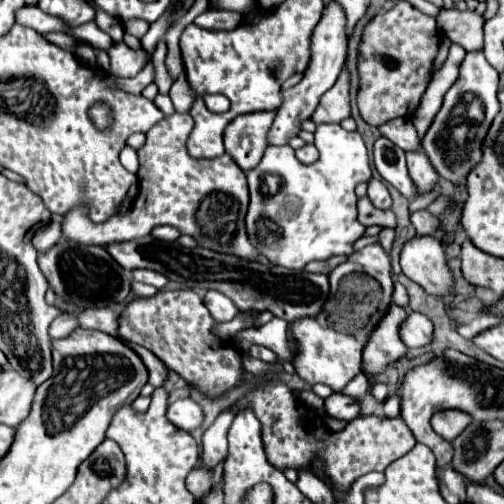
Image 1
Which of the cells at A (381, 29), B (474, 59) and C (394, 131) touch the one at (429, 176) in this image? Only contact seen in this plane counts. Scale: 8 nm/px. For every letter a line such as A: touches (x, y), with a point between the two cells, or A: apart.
A: apart
B: touches (431, 165)
C: touches (412, 151)

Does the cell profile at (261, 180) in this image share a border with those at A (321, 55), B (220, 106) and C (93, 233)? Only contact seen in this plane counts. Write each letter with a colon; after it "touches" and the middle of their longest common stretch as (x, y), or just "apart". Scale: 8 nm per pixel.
A: touches (278, 145)
B: apart
C: touches (245, 216)

